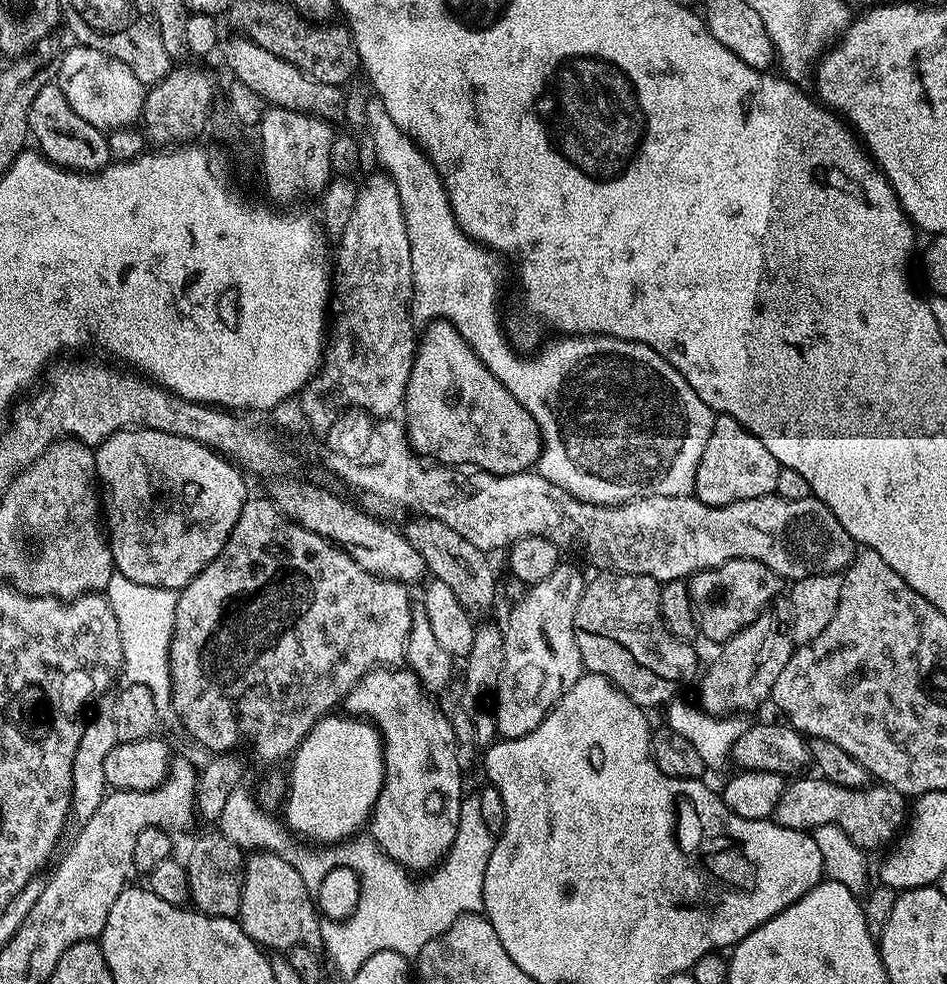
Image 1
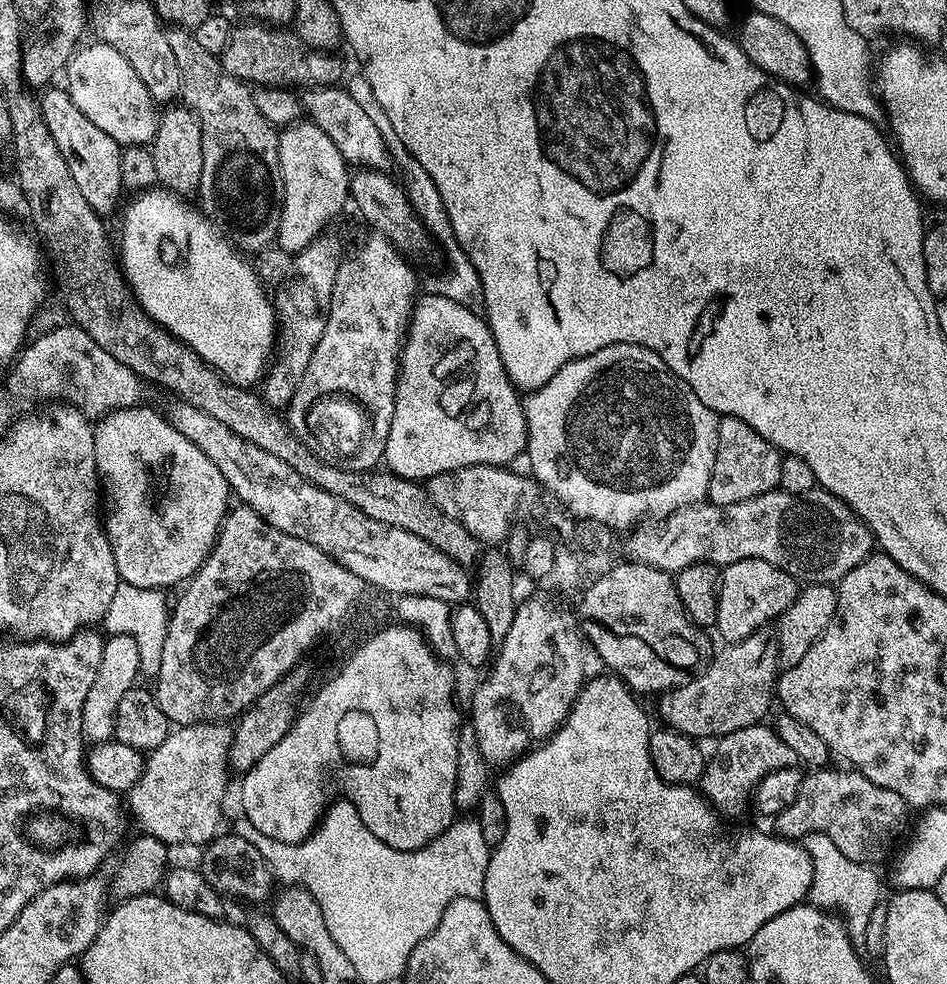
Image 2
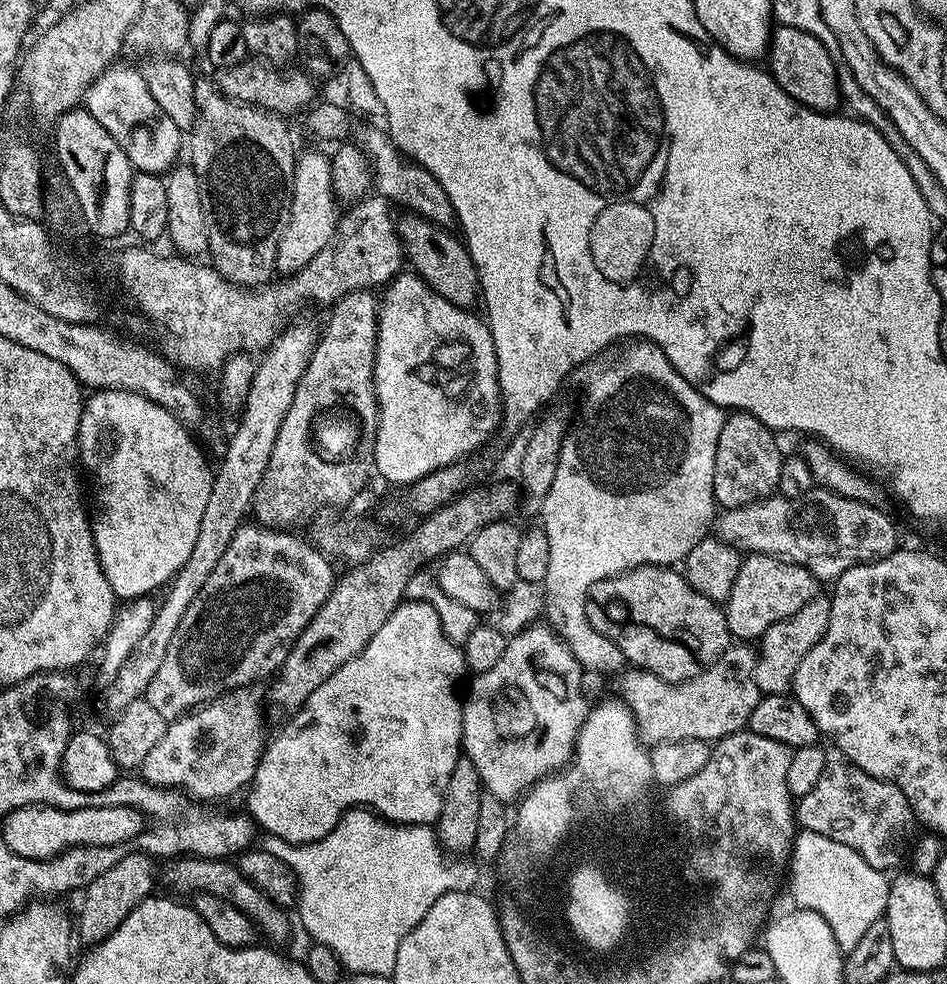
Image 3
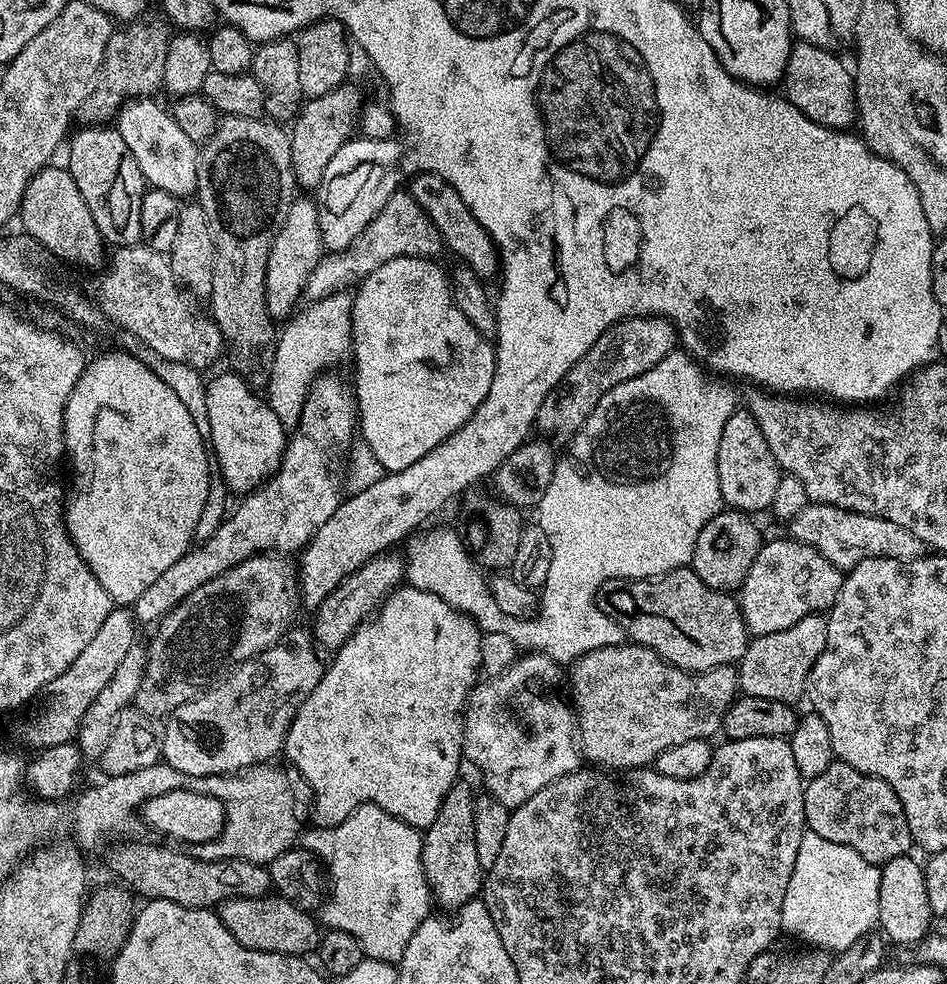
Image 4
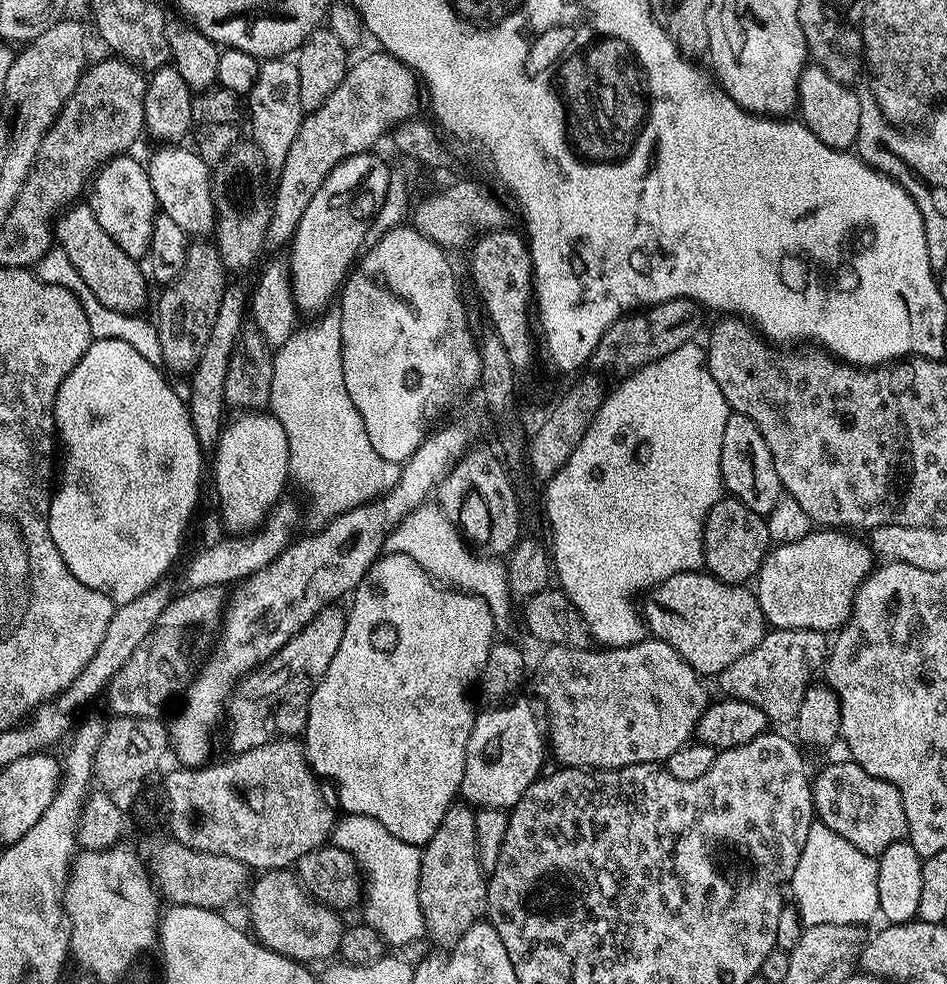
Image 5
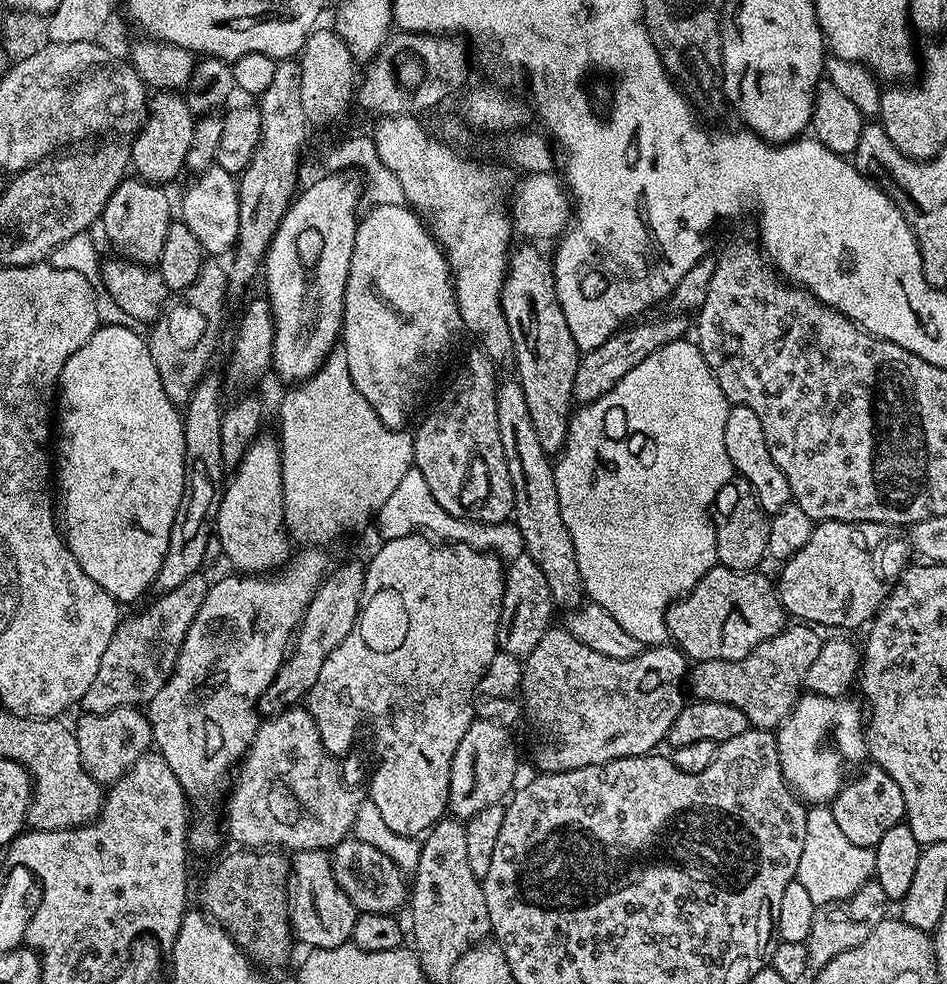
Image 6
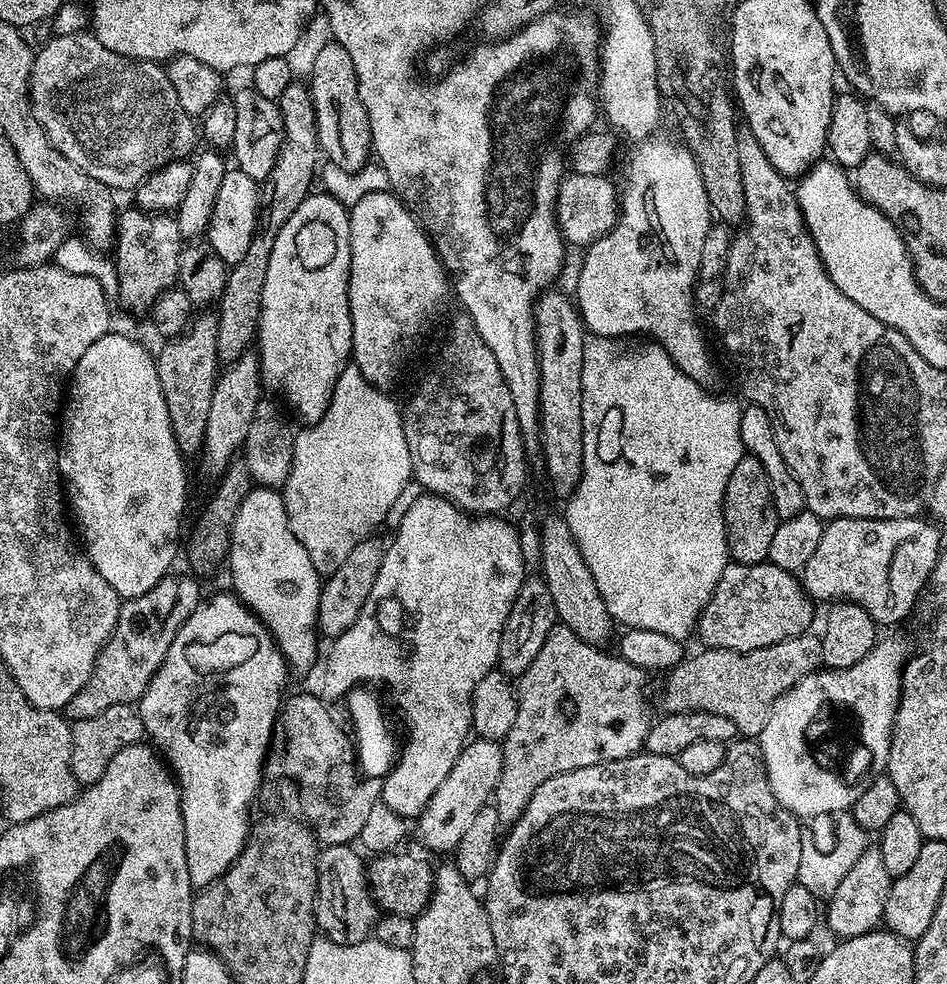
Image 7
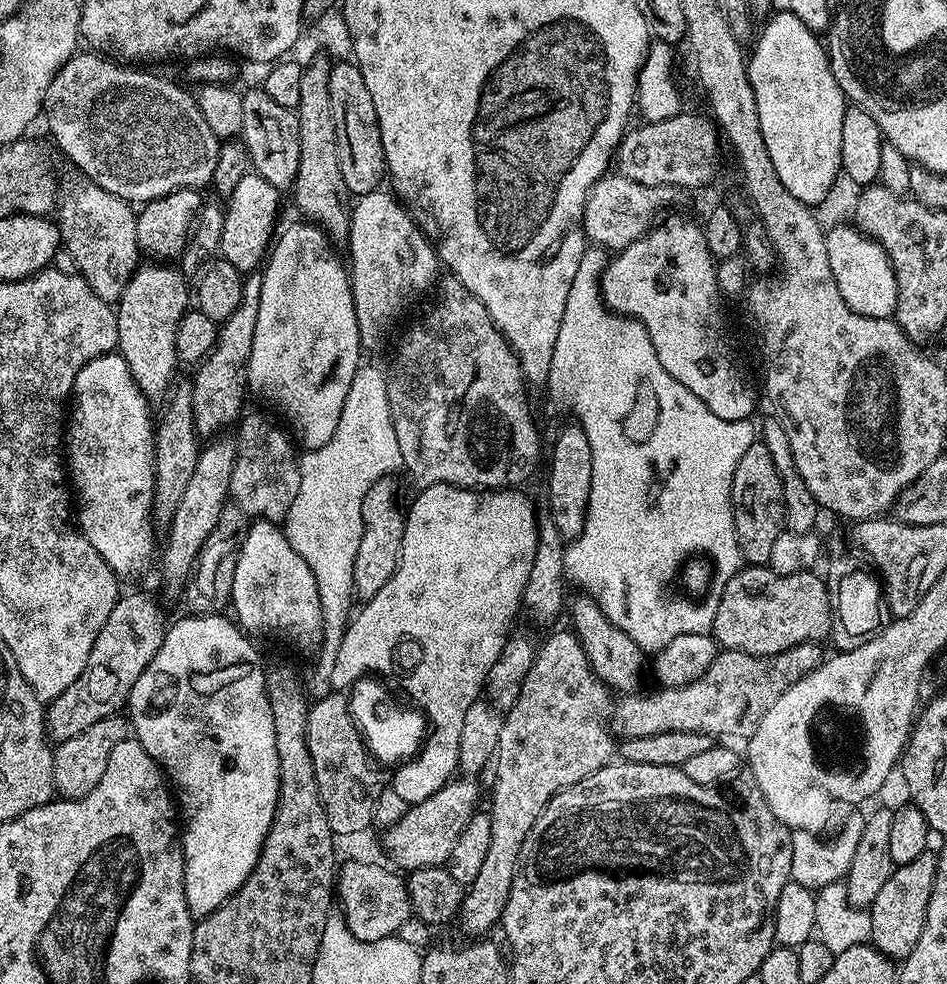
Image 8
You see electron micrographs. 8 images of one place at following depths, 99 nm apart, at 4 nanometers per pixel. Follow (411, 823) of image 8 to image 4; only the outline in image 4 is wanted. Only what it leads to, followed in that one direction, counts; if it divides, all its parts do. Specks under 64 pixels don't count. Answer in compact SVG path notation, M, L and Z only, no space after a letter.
M540 650L533 651L532 654L533 656L521 655L516 663L510 665L500 676L481 679L469 692L468 702L464 705L464 755L467 763L472 763L480 771L480 776L484 779L485 786L488 787L485 788L487 795L498 798L498 802L502 802L509 810L517 808L522 802L526 802L526 798L534 798L534 794L538 794L538 790L542 790L542 786L550 786L550 782L577 771L582 764L582 753L578 747L576 718L569 701L565 697L564 700L560 697L560 684L562 688L566 680L565 673L562 671L561 665L557 664L552 656Z

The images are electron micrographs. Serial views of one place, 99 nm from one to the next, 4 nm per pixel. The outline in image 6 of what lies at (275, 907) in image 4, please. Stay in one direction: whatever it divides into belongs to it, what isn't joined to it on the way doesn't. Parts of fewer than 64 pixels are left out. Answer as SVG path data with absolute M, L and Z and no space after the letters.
M315 848L305 852L295 853L290 860L290 903L288 906L288 918L292 921L292 935L297 941L308 944L313 948L337 948L349 943L354 930L354 922L357 918L356 907L346 898L344 891L338 886L338 882L332 873L332 861L327 851Z

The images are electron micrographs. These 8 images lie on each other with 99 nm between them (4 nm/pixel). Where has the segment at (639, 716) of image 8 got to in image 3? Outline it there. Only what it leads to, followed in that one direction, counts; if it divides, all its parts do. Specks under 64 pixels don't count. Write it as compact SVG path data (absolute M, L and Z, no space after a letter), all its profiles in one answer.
M818 594L798 614L790 614L790 618L782 618L782 622L774 622L764 631L758 641L758 655L756 658L756 681L761 693L779 696L787 693L792 687L792 679L802 666L802 658L814 650L814 646L826 634L826 626L830 626L831 599L827 595Z

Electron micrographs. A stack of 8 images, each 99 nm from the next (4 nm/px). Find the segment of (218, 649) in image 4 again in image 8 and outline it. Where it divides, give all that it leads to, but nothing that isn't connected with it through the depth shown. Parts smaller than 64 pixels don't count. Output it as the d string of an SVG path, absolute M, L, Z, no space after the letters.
M146 593L121 595L114 610L110 610L110 618L106 618L106 626L102 626L98 638L94 638L94 650L90 650L86 670L47 705L47 735L56 742L74 738L74 734L82 734L86 726L94 726L101 718L117 715L127 705L130 690L134 682L142 678L142 670L146 670L154 654L158 654L165 631L164 616Z

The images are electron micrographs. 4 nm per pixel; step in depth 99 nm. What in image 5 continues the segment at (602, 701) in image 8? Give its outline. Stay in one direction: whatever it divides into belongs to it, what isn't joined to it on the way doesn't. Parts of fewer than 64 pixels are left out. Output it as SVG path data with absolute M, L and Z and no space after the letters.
M645 638L625 648L610 648L607 646L573 648L571 644L553 644L545 647L543 651L544 657L541 658L540 665L536 668L537 697L535 696L535 699L537 701L544 700L542 712L546 717L546 740L550 745L551 755L552 752L556 755L557 765L565 768L595 770L598 768L625 768L635 764L666 762L670 758L670 754L674 754L674 750L678 750L683 744L689 743L693 739L698 718L710 703L710 696L704 693L705 681L680 657L678 650L674 650L674 646L655 638Z

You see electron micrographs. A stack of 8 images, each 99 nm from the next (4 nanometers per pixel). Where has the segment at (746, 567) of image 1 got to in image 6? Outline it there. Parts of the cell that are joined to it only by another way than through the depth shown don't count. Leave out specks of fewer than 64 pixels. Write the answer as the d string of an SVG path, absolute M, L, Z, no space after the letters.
M821 520L813 527L810 542L798 550L790 559L783 561L778 580L780 604L789 617L807 622L821 629L844 630L848 623L867 625L875 620L876 613L888 600L893 586L900 581L905 568L909 567L910 540L894 524L874 522L846 522L845 520Z

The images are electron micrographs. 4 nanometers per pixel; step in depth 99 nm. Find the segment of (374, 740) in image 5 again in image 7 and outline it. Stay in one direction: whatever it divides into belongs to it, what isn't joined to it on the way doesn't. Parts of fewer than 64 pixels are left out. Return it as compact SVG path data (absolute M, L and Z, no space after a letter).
M421 494L415 502L402 515L400 524L395 525L396 537L392 545L384 548L384 561L378 566L378 578L374 578L374 590L370 590L370 598L366 598L366 606L362 606L362 614L358 614L358 622L350 626L338 637L331 641L332 649L328 652L328 665L324 668L324 692L325 697L339 696L344 698L348 692L357 686L375 686L385 684L392 691L392 700L400 707L404 715L404 724L408 727L408 741L402 744L398 752L398 759L382 780L382 802L394 810L394 814L405 818L419 817L420 813L434 798L434 790L446 782L446 774L454 770L454 762L458 762L458 754L464 749L464 745L470 739L472 732L472 695L474 686L486 678L486 674L493 671L498 664L498 646L500 635L506 626L506 618L510 614L512 604L516 601L518 590L524 584L524 548L520 545L520 536L515 523L501 518L496 514L469 514L460 511L449 500L431 494Z

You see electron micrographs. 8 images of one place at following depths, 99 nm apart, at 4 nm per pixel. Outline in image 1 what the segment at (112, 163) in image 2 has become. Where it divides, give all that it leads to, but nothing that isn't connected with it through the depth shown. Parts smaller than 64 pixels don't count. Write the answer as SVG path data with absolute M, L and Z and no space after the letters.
M53 82L38 90L28 111L28 127L31 139L40 143L39 151L62 168L78 172L99 172L110 163L107 135L74 114L59 83Z

